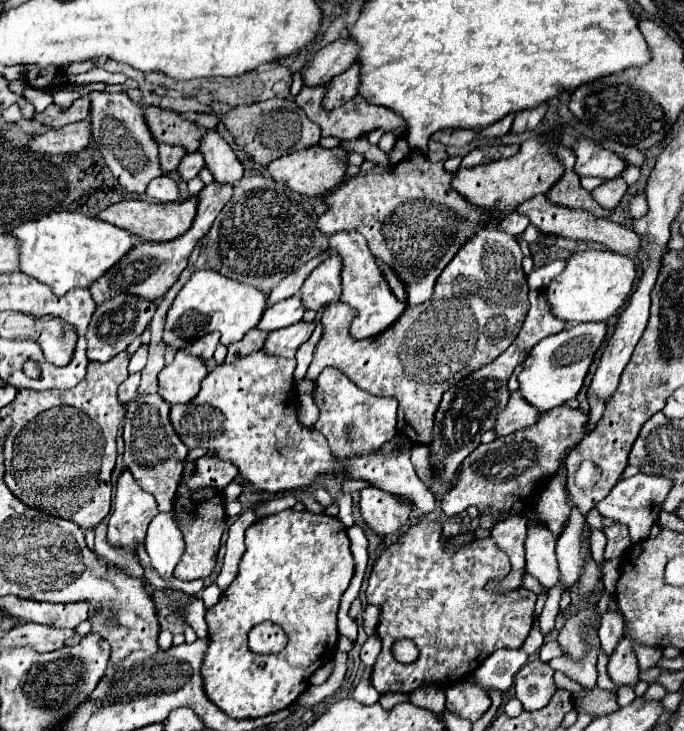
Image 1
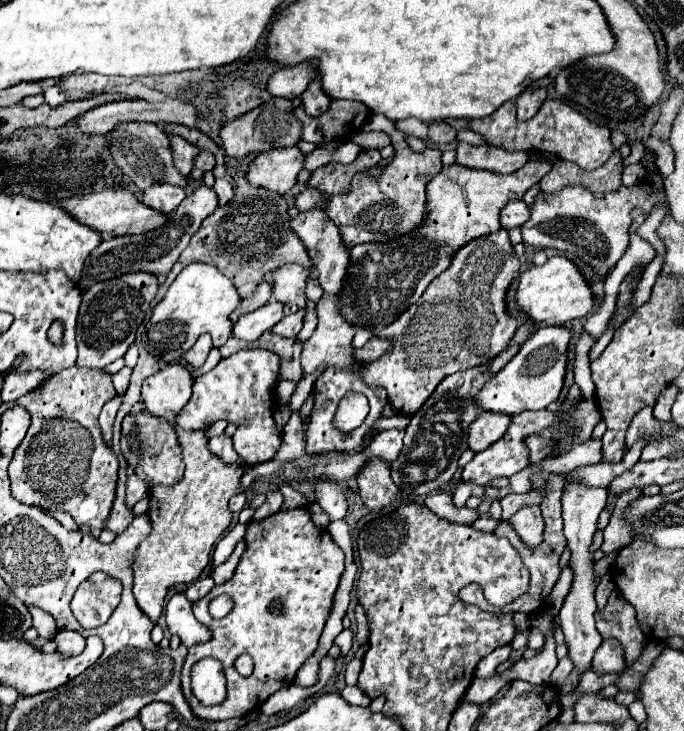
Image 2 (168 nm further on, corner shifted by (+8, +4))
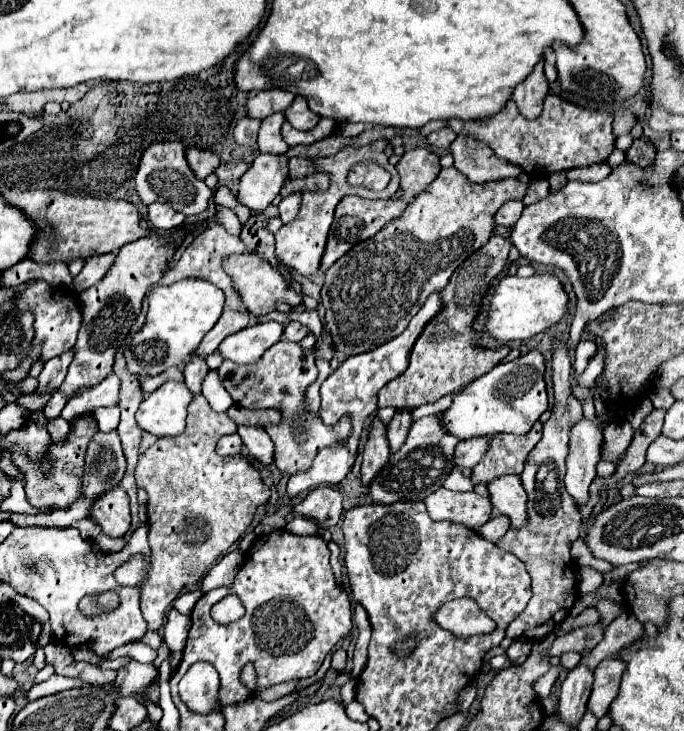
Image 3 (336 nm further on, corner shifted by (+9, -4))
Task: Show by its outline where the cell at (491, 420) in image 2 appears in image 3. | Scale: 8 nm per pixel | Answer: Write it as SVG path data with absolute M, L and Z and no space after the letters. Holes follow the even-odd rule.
M477 436L473 440L461 440L455 448L455 464L459 468L473 468L489 450L489 436Z

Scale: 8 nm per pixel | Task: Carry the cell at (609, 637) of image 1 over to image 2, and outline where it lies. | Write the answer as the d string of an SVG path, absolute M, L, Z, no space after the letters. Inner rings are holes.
M610 638L604 640L600 644L600 648L594 654L592 660L592 670L596 674L618 674L626 668L626 660L624 660L624 648L618 640Z

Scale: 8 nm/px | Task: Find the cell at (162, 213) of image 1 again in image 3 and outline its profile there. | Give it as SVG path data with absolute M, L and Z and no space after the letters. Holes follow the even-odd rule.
M9 190L5 192L5 198L9 204L31 216L31 220L37 220L37 226L43 228L43 234L37 236L37 244L33 246L33 260L39 262L85 260L95 254L119 250L125 244L151 234L149 228L141 226L137 206L127 200L97 200L91 196L63 194L59 190Z

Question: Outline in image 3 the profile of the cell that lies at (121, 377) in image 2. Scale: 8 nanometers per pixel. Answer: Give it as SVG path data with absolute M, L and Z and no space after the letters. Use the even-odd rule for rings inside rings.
M114 406L111 408L98 408L94 411L95 418L98 422L99 430L102 432L110 432L116 430L120 421L120 408Z

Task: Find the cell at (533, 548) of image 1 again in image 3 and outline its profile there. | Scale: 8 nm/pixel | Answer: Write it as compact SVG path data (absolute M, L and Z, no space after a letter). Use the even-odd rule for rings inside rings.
M501 476L489 484L489 494L493 506L509 516L511 528L521 530L529 522L527 514L527 492L521 486L519 476Z

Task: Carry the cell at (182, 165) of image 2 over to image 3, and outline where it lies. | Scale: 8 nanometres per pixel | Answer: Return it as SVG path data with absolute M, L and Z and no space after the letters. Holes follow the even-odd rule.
M187 148L185 150L185 158L187 158L189 168L193 170L195 178L199 178L199 180L207 178L219 166L219 162L221 162L213 152L199 150L199 148Z

